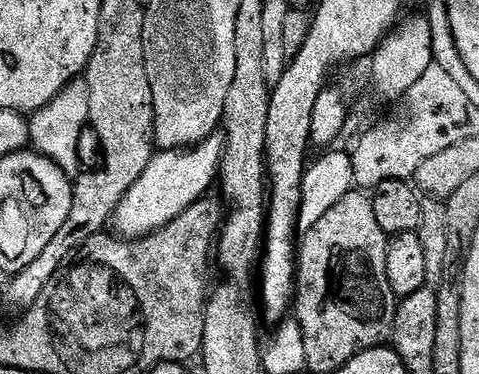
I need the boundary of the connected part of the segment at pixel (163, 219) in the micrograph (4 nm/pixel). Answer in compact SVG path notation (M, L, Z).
M220 132L211 134L199 146L187 150L160 150L153 153L152 162L138 178L138 184L134 184L134 188L130 188L130 192L126 192L118 204L114 219L115 233L126 238L144 238L170 220L182 216L190 204L205 197L211 191L208 189L217 185L223 158L224 135Z

